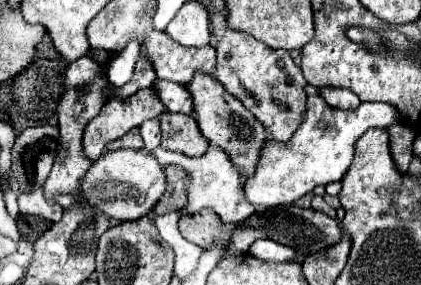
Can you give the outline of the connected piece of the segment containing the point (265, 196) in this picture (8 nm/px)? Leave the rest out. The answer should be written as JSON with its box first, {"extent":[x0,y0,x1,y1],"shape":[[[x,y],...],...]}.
{"extent":[245,97,401,211],"shape":[[[309,97],[305,121],[299,125],[293,139],[287,145],[277,141],[265,143],[255,175],[245,181],[247,201],[251,201],[257,211],[263,211],[279,205],[291,205],[299,197],[311,193],[317,185],[341,181],[353,161],[355,141],[371,127],[387,129],[391,123],[395,125],[399,121],[401,113],[393,105],[361,103],[355,111],[341,111],[329,107],[321,97]]]}

